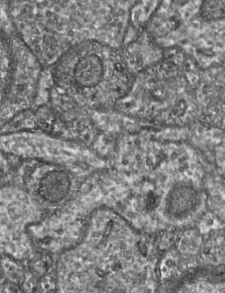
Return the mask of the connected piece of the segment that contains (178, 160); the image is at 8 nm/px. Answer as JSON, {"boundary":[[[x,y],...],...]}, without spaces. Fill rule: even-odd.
{"boundary":[[[127,133],[116,137],[116,146],[109,159],[109,167],[97,171],[84,179],[76,194],[58,210],[47,213],[36,224],[30,224],[27,232],[38,252],[58,256],[78,245],[84,236],[87,221],[92,212],[106,207],[115,211],[138,232],[157,235],[165,230],[180,230],[195,227],[209,212],[207,193],[204,188],[205,171],[200,162],[200,151],[188,142],[163,142],[138,133]]]}

